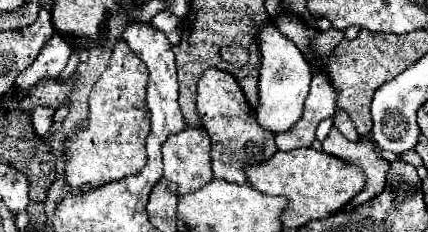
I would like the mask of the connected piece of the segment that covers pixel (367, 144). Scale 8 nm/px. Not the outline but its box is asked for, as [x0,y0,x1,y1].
[322,128,390,208]

